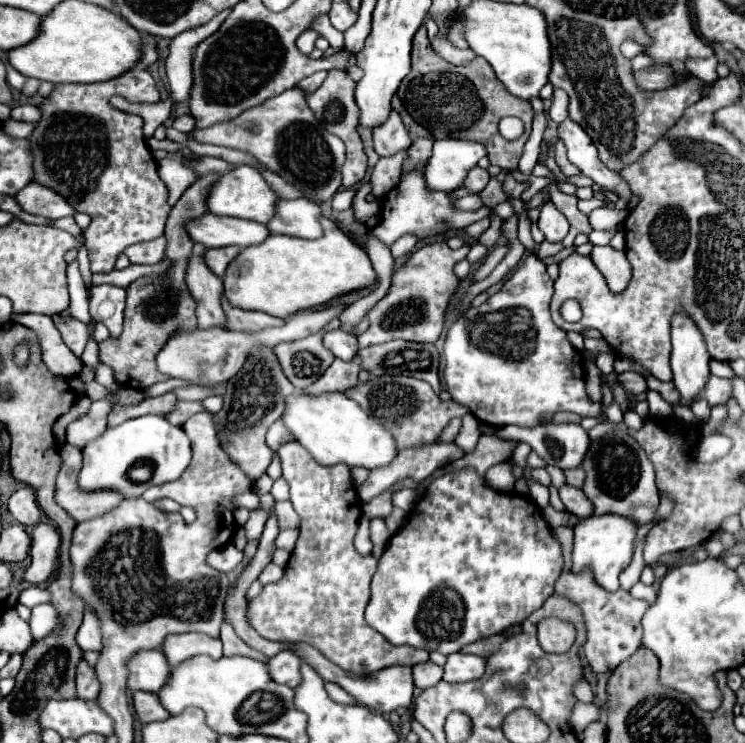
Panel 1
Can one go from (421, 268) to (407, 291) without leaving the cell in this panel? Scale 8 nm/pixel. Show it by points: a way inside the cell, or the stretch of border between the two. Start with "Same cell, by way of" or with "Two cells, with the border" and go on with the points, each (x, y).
Same cell, by way of (419, 282)

